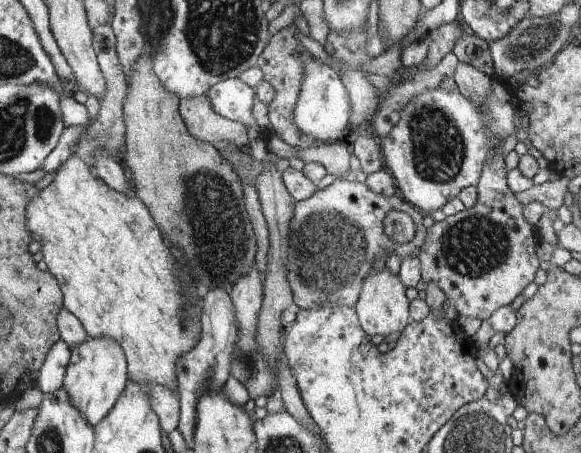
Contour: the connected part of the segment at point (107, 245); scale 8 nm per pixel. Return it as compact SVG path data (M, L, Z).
M76 152L72 153L61 165L55 170L54 180L40 192L36 192L36 196L30 200L27 210L28 229L33 234L34 240L40 243L42 250L42 258L46 262L49 271L58 279L61 290L65 292L66 309L73 312L76 318L81 320L82 326L86 329L88 336L112 337L125 351L125 357L129 358L129 371L131 372L131 380L136 382L146 381L152 385L168 385L173 389L177 388L177 362L192 350L198 344L200 338L200 330L196 328L198 322L198 300L196 300L196 290L188 284L178 282L178 268L170 256L170 245L164 240L164 234L157 225L157 221L149 213L148 207L135 194L129 196L109 187L100 177L96 176L89 163L84 162Z

